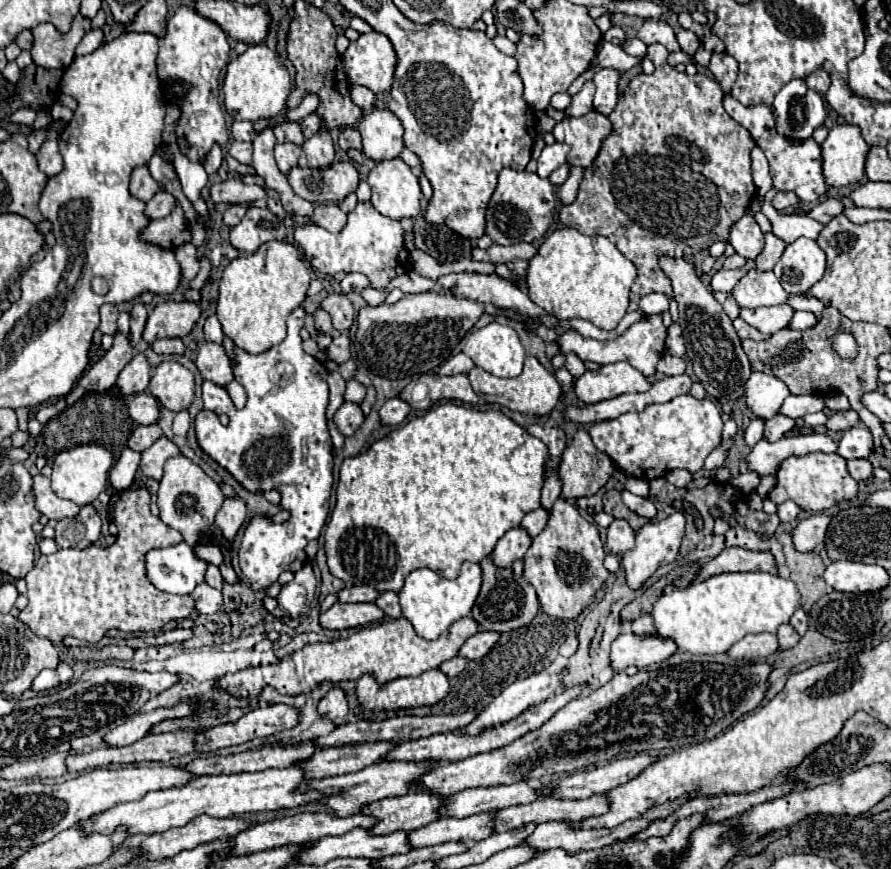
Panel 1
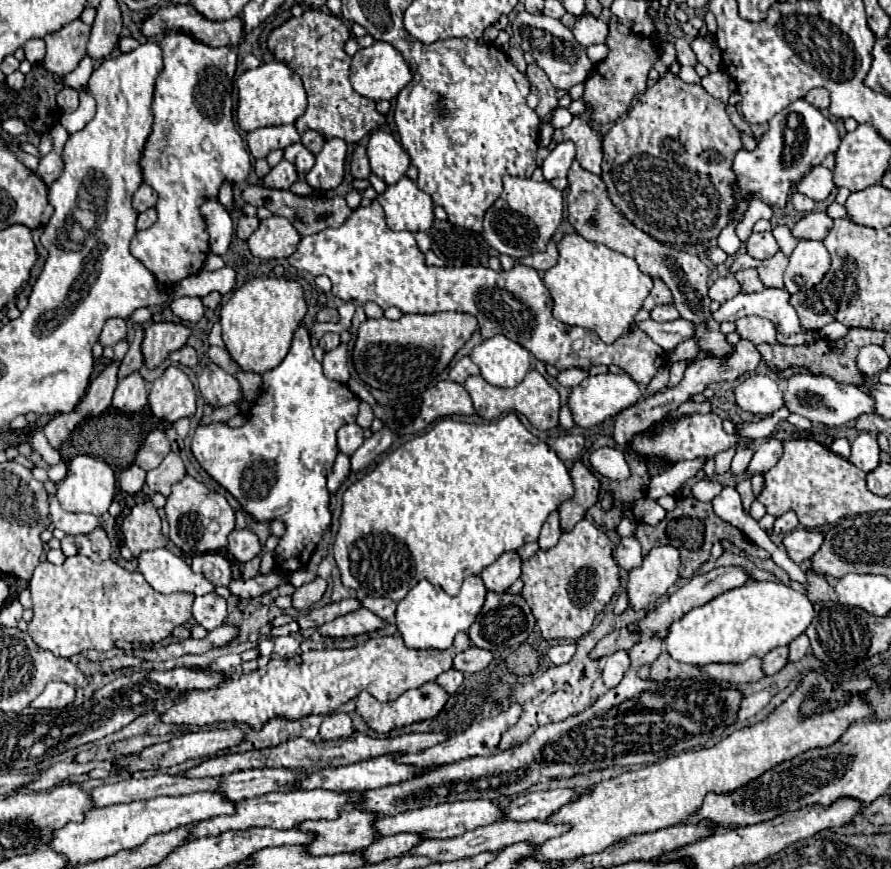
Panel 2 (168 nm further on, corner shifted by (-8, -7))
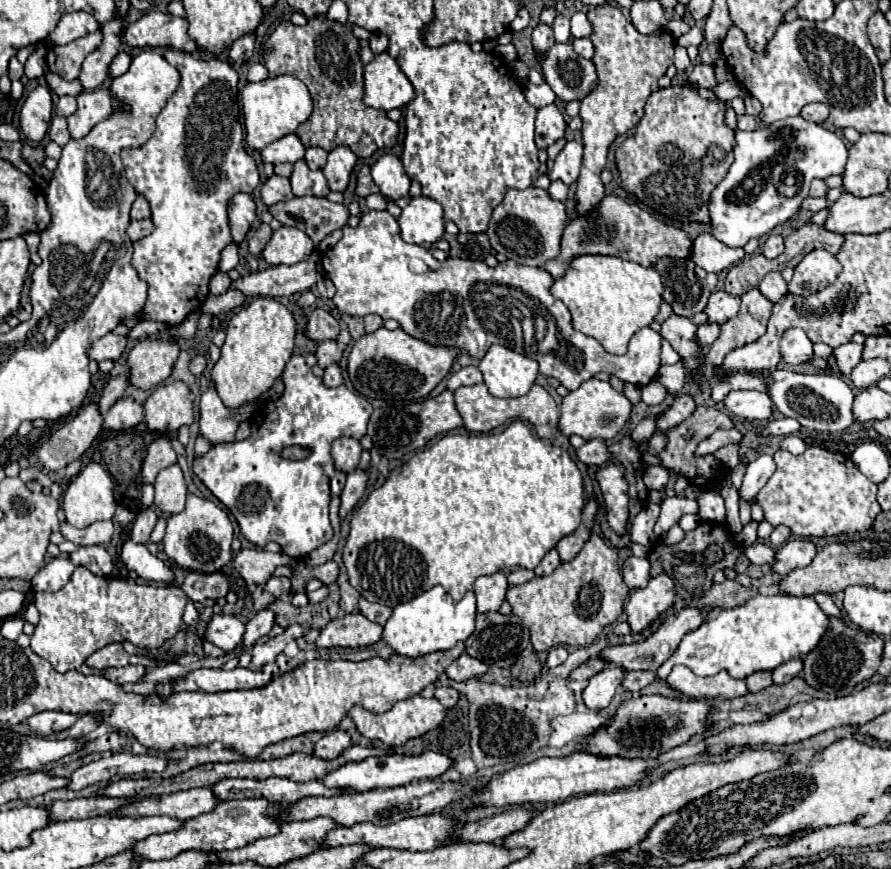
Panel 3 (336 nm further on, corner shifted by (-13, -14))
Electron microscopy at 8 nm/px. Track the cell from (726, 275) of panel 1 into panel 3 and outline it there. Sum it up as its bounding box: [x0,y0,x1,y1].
[704,290,740,324]

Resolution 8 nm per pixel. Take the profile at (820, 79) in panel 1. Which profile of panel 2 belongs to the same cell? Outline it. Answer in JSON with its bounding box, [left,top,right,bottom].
[805,87,829,109]

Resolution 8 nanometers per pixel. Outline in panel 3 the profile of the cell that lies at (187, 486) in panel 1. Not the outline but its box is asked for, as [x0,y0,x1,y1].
[162,494,234,574]

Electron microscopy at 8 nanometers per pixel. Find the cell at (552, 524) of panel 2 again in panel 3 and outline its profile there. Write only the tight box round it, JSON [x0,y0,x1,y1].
[534,548,560,576]

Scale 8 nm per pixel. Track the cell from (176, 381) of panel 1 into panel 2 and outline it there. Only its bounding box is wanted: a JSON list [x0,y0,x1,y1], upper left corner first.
[149,365,197,423]

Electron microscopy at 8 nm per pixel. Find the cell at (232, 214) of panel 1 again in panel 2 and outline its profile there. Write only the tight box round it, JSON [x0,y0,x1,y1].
[235,215,259,239]

